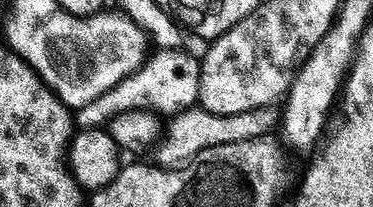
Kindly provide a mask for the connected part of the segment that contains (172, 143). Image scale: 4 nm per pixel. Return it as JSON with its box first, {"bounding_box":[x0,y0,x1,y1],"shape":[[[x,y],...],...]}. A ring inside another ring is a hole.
{"bounding_box":[156,106,279,169],"shape":[[[265,106],[238,115],[223,116],[202,109],[188,109],[180,114],[174,114],[171,119],[173,124],[170,127],[168,124],[163,135],[163,142],[156,152],[156,154],[158,153],[156,162],[171,169],[176,165],[183,165],[194,159],[199,153],[203,153],[207,149],[215,149],[219,145],[239,145],[243,141],[255,141],[272,136],[274,134],[273,126],[276,128],[279,123],[278,112],[276,115],[273,110],[272,106]]]}

